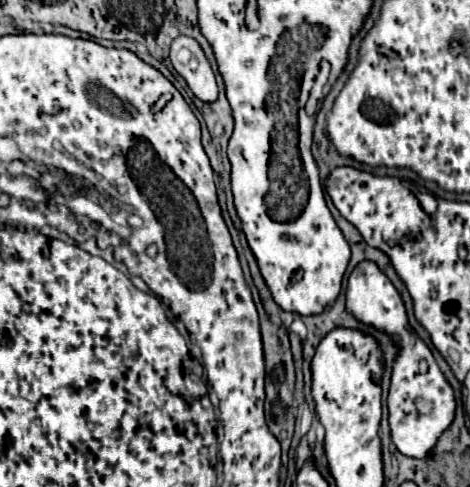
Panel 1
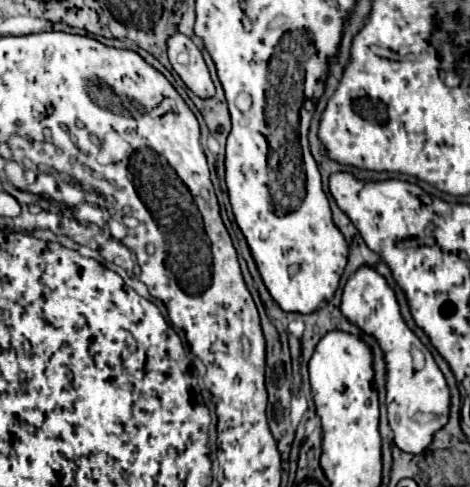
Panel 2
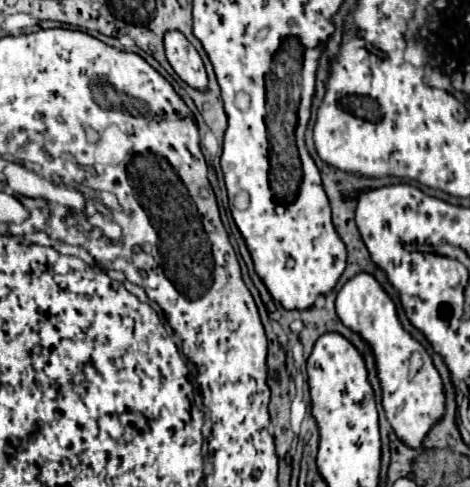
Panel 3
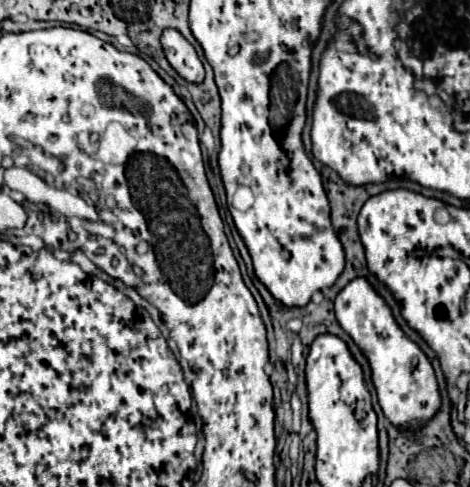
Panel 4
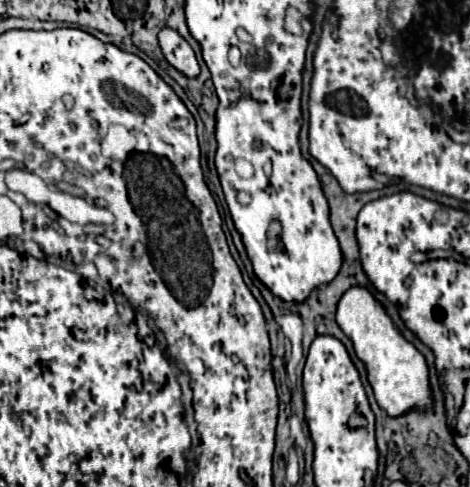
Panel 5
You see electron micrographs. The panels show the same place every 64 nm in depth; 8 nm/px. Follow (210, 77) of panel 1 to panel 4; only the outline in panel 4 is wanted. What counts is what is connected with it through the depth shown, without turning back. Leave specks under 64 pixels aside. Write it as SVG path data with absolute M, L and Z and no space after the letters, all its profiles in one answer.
M164 30L162 32L162 48L166 54L166 60L170 66L188 82L202 82L204 80L204 66L194 50L194 46L180 36L176 30Z

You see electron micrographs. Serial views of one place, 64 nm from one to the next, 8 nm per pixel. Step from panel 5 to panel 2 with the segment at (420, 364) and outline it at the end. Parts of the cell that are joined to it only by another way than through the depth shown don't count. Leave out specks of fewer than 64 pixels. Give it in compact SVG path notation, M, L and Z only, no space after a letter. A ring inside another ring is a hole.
M374 268L356 270L346 282L340 298L340 312L354 326L358 326L368 336L374 336L386 362L386 408L388 422L394 430L394 442L404 452L416 454L422 452L430 442L436 430L448 422L448 404L450 392L446 380L436 366L428 348L416 338L416 334L404 324L400 306L396 302L394 290ZM412 348L418 348L424 354L424 368L416 370L412 364Z

